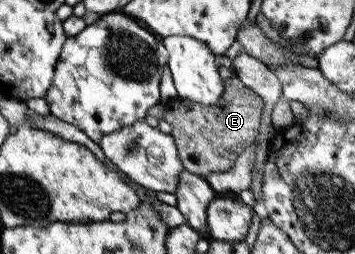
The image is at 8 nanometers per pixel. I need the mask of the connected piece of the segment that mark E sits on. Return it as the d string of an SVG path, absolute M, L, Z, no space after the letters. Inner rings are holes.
M235 74L223 80L224 92L221 102L200 112L199 102L179 96L165 105L164 120L172 125L178 154L184 168L192 174L206 178L211 172L226 172L234 168L240 153L248 148L261 133L265 102L252 88L248 88ZM184 102L190 104L192 112L184 112Z

